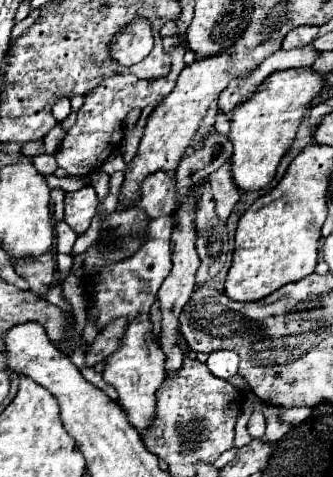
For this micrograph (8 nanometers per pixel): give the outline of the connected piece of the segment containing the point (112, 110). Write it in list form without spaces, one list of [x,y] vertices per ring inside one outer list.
[[[163,37],[163,41],[165,41],[165,51],[169,53],[171,63],[173,63],[169,75],[153,79],[153,81],[145,81],[145,79],[139,79],[131,74],[115,75],[104,79],[95,89],[91,89],[85,95],[83,107],[77,111],[75,125],[67,131],[65,139],[61,141],[59,151],[55,153],[57,165],[63,167],[67,171],[67,175],[87,177],[89,173],[99,169],[105,163],[105,159],[111,155],[113,145],[117,147],[123,139],[123,119],[125,119],[125,115],[135,107],[143,109],[147,105],[153,105],[155,101],[159,101],[163,95],[167,95],[173,89],[177,73],[185,67],[185,63],[183,63],[185,49],[183,49],[179,37]]]

